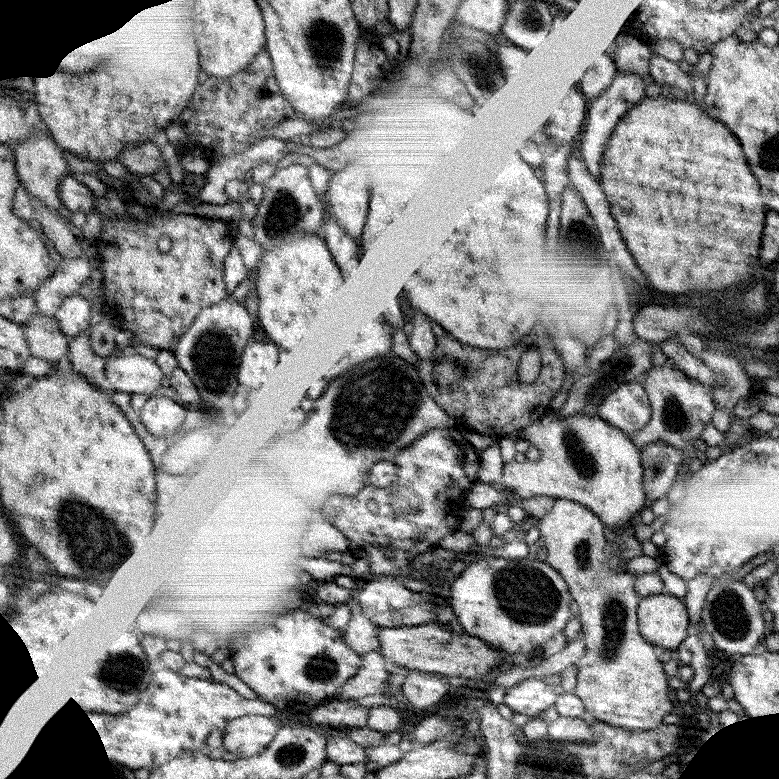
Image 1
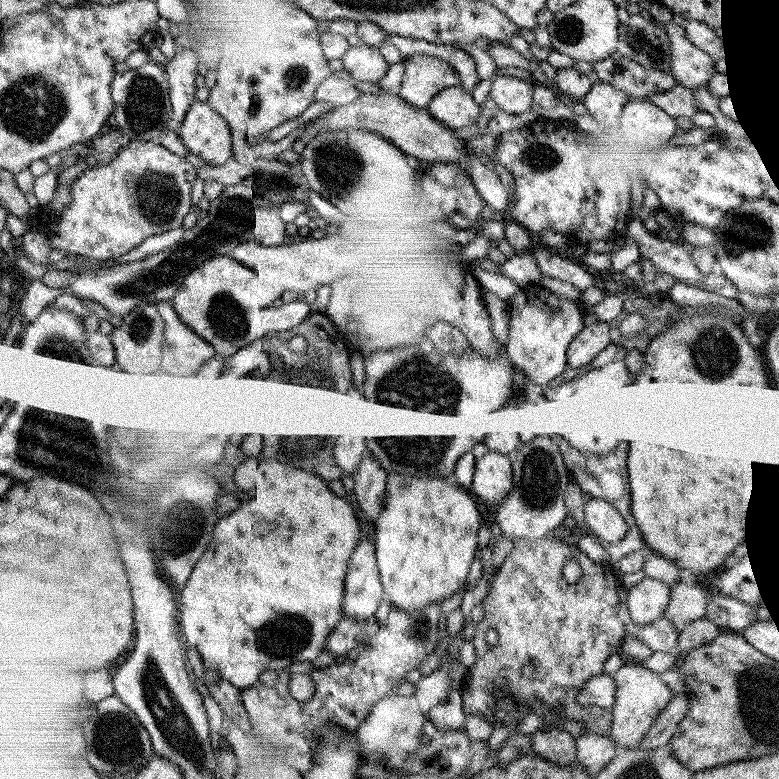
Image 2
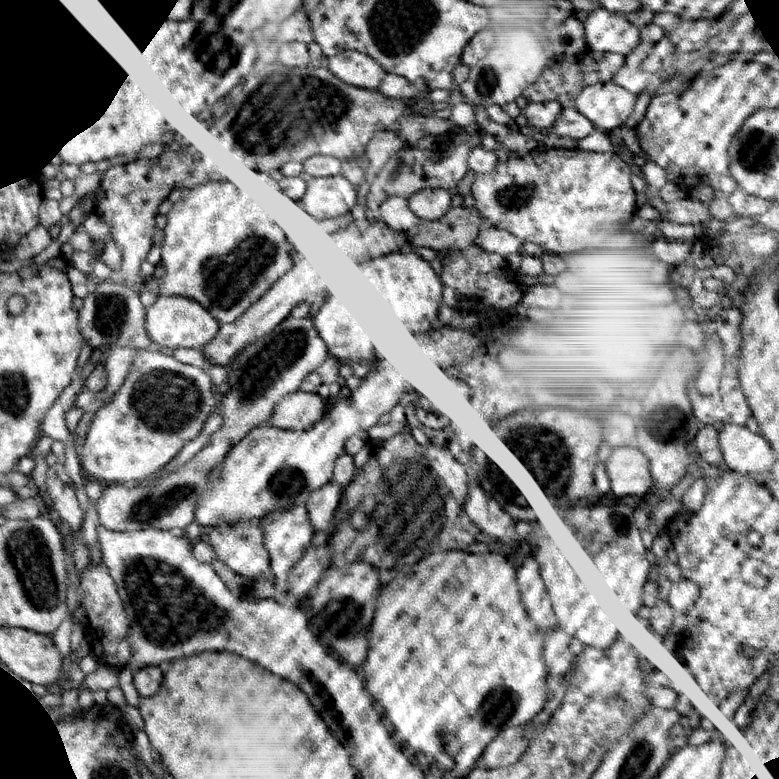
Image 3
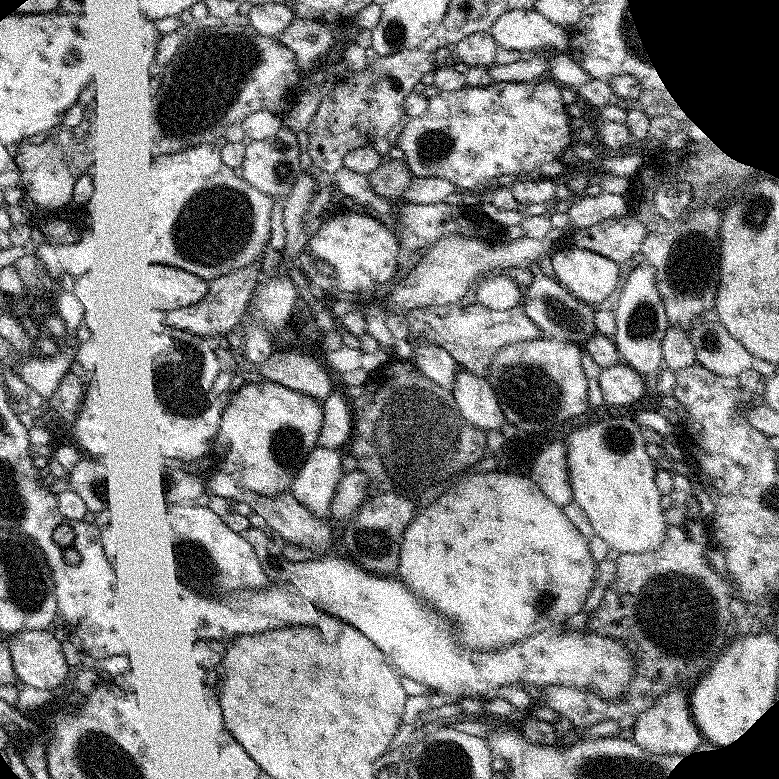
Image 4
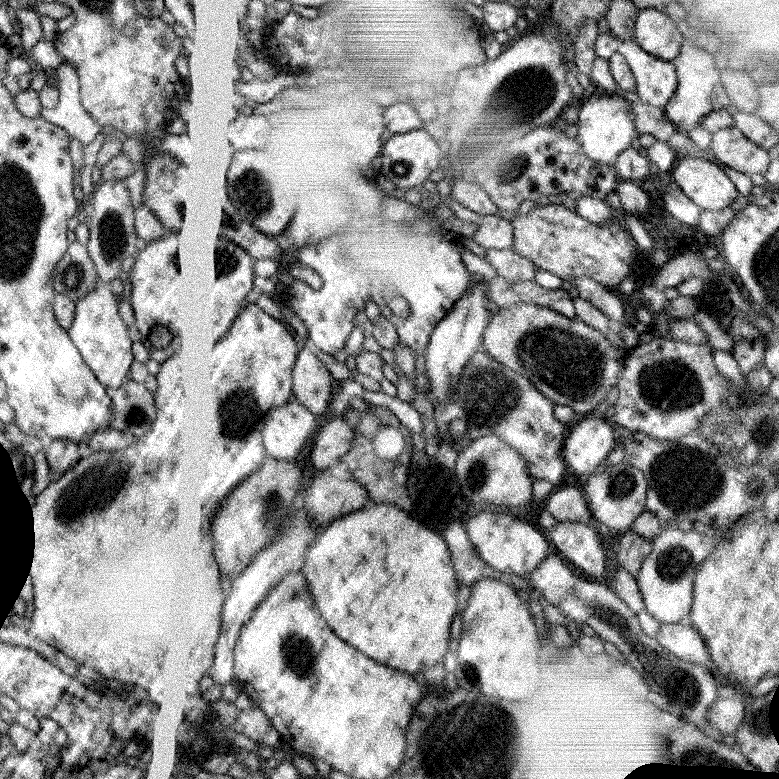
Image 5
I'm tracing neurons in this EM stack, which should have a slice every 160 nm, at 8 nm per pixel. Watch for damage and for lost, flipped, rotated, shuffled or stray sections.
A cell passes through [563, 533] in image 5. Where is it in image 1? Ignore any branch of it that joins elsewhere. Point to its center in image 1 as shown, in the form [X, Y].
[258, 367]

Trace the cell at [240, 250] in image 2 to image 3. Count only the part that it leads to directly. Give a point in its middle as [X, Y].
[299, 411]

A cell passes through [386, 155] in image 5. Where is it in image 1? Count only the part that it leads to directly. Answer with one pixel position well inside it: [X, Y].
[529, 696]

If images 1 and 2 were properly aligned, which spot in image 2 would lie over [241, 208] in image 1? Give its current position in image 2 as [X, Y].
[456, 637]

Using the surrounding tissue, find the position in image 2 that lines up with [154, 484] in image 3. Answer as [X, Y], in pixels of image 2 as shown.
[105, 267]

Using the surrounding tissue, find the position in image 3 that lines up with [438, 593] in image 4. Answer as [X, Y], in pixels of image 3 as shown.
[406, 673]

